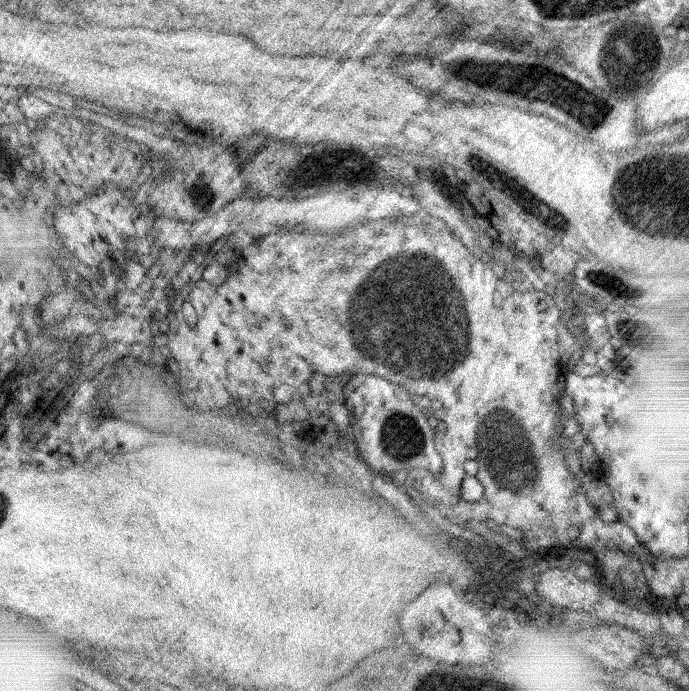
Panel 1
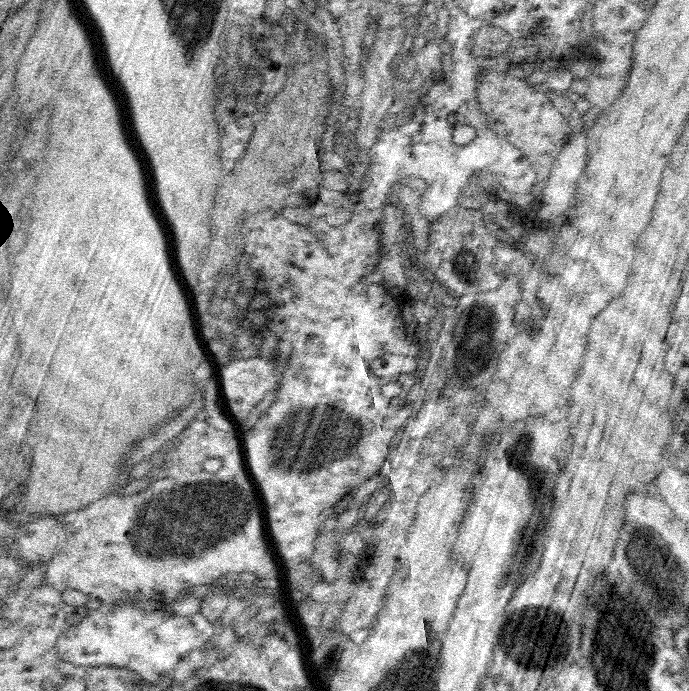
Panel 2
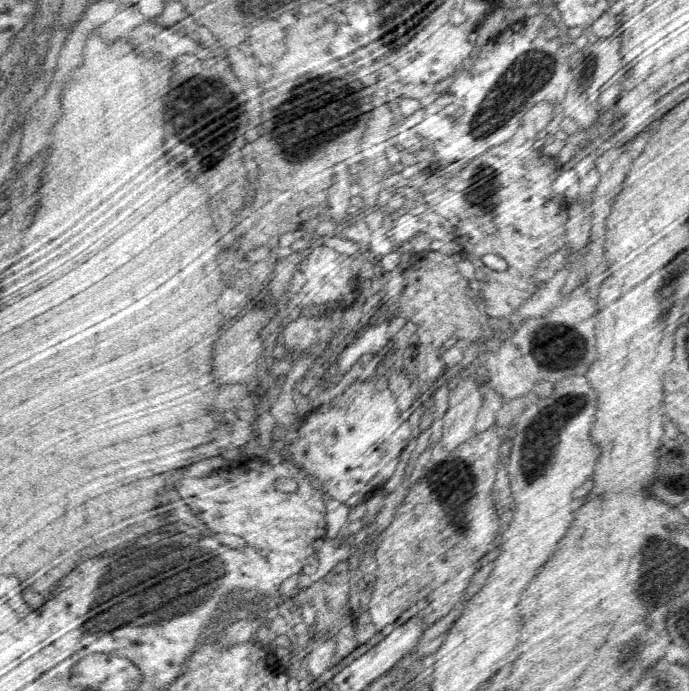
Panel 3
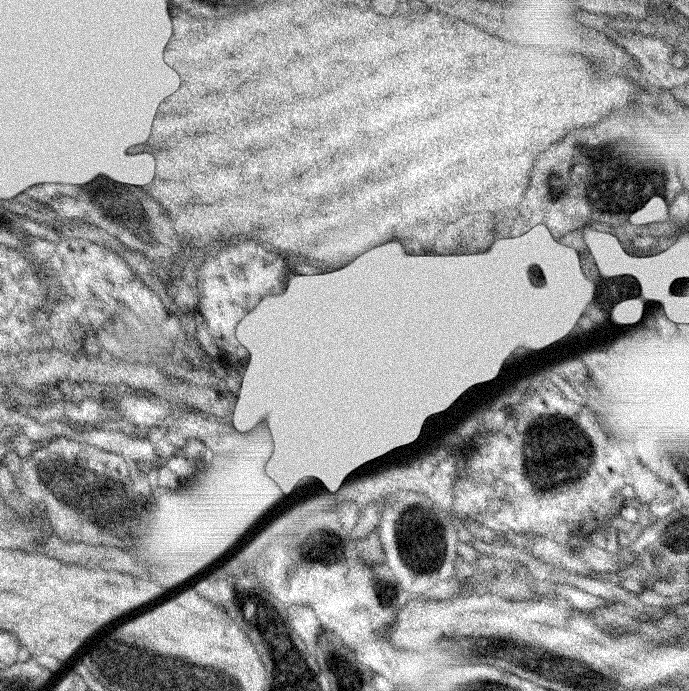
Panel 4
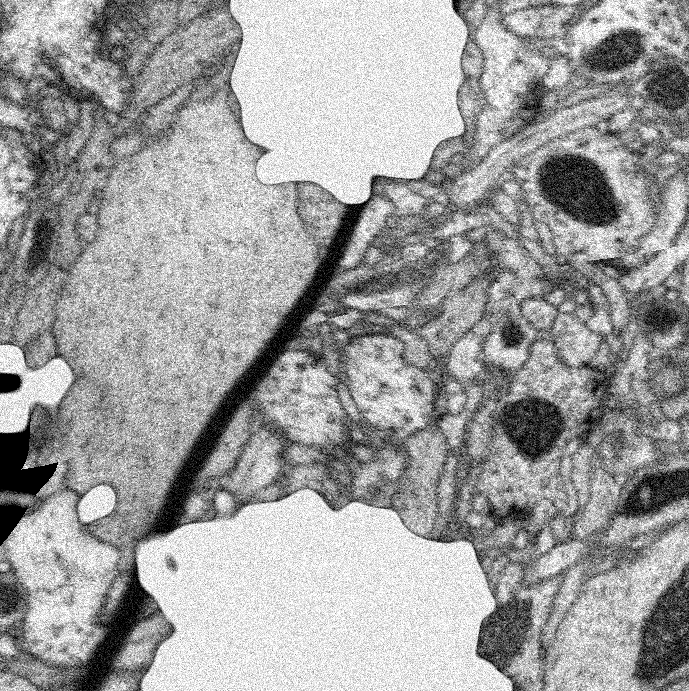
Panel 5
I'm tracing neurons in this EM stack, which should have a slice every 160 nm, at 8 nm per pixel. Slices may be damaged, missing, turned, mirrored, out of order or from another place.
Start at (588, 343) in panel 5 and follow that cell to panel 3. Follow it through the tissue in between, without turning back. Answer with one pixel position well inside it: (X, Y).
(459, 421)

